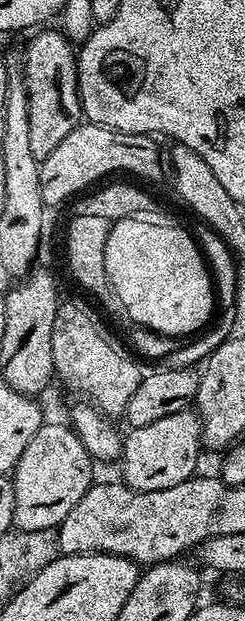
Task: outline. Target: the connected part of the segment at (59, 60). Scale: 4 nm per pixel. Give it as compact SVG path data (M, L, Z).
M46 30L35 31L31 35L35 36L27 42L26 49L21 49L20 52L22 77L28 90L28 134L32 141L32 154L39 162L48 158L48 154L52 154L52 150L56 150L56 146L60 146L60 142L64 142L64 138L68 138L68 134L72 134L72 130L77 128L83 119L82 99L78 93L78 58L75 45L71 44L61 31L42 31Z

